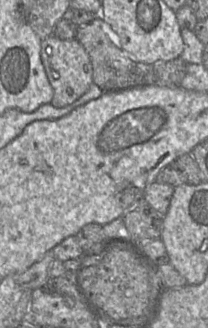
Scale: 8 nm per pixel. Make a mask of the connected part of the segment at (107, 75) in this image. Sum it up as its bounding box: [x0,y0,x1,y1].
[77,16,187,92]

